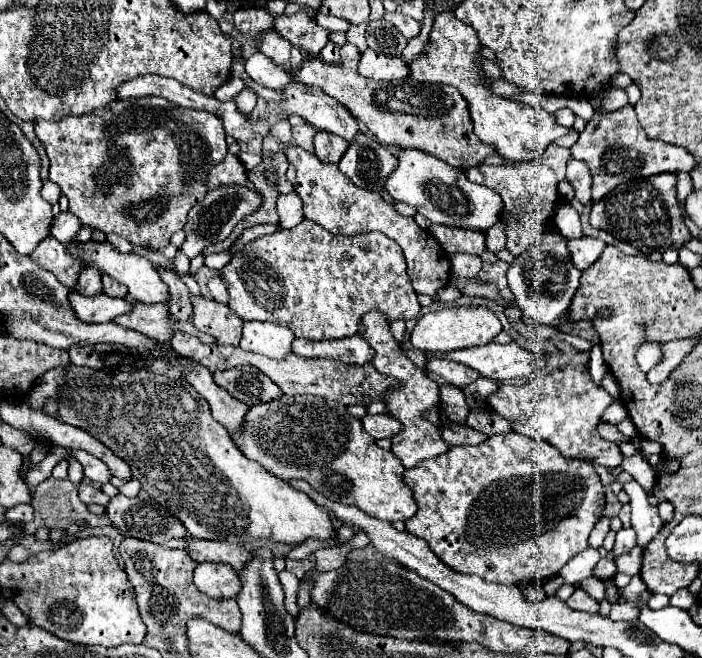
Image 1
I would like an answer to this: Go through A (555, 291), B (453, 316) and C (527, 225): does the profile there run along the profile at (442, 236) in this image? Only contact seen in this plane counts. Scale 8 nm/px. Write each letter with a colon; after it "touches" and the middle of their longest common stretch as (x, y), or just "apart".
A: apart
B: apart
C: apart

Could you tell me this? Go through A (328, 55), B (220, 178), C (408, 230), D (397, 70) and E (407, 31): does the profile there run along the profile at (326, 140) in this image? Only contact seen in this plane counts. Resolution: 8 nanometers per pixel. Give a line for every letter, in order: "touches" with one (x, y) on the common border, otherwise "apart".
A: apart
B: apart
C: touches (322, 161)
D: apart
E: apart

